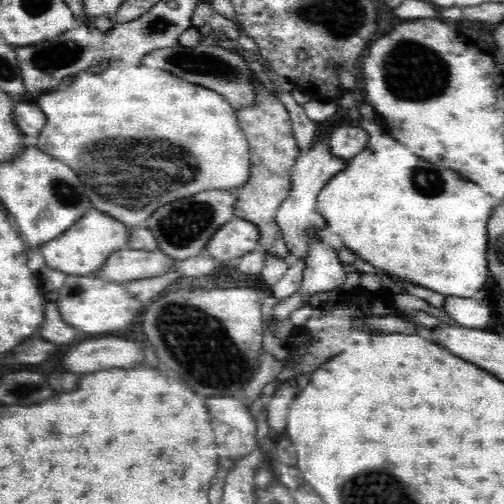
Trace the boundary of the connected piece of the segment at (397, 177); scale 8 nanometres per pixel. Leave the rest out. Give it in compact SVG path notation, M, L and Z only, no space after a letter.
M360 120L359 124L370 135L366 148L326 183L317 198L317 211L326 219L326 231L332 232L337 241L344 242L360 260L368 260L372 268L376 266L400 280L418 282L446 296L481 300L480 290L491 279L487 261L487 222L498 201L480 185L458 176L454 169L432 165L414 155L390 134L382 133L378 123Z

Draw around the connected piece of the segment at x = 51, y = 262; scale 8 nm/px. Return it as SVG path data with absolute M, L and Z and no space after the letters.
M100 210L85 212L82 218L78 219L58 238L52 238L40 248L46 264L54 270L61 270L67 275L84 276L94 274L94 270L100 270L107 258L117 250L126 246L129 241L130 228L118 219L103 213Z

